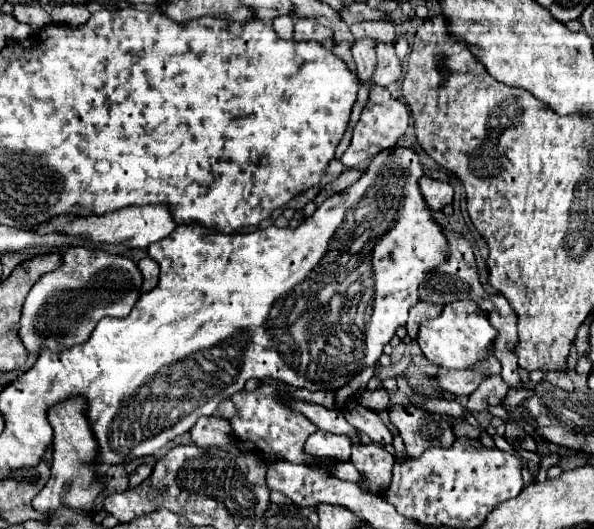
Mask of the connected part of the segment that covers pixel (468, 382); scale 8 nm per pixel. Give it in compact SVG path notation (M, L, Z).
M438 370L438 386L454 396L470 396L486 376L478 370Z

